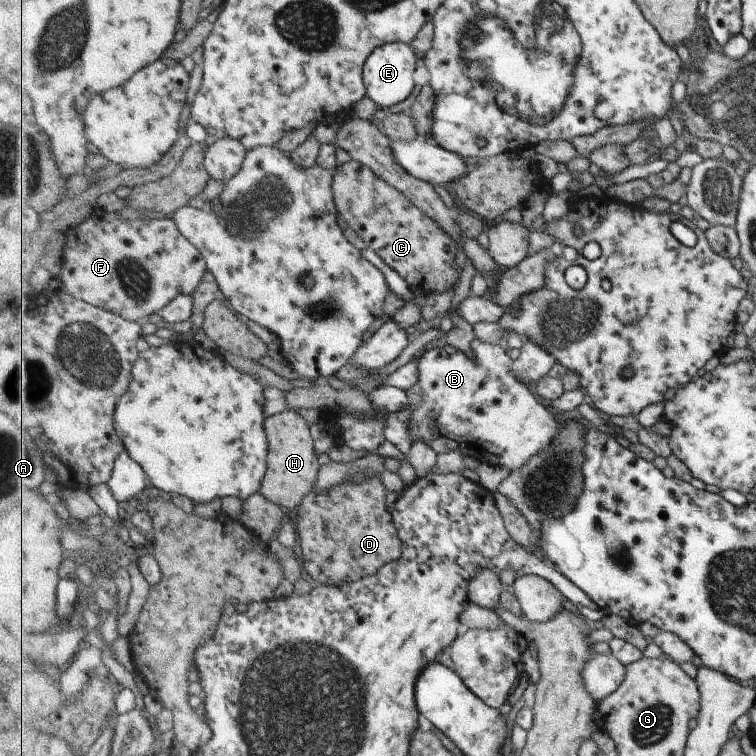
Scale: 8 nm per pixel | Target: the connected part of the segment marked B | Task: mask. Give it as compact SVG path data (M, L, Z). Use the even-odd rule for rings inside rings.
M476 338L469 348L475 362L467 358L465 350L451 344L422 354L418 381L406 390L412 411L408 432L411 442L423 441L438 455L458 450L481 463L519 470L555 440L562 426L515 376L514 360L503 344L492 345Z

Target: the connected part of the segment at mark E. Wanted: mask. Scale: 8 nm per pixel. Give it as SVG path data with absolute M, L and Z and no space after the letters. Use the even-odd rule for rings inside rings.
M394 42L375 49L367 59L364 66L364 81L366 82L367 95L384 110L407 100L415 88L415 70L421 63L417 58L415 50L410 44L404 42Z

